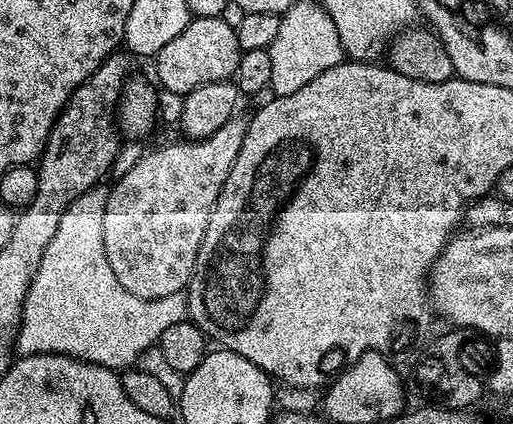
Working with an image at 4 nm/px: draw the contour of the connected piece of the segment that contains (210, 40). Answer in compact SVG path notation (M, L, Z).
M193 18L191 23L168 42L154 57L156 75L160 78L159 86L172 95L183 97L189 95L198 85L206 85L210 81L231 80L238 69L240 46L236 31L226 25L226 21L218 19Z

